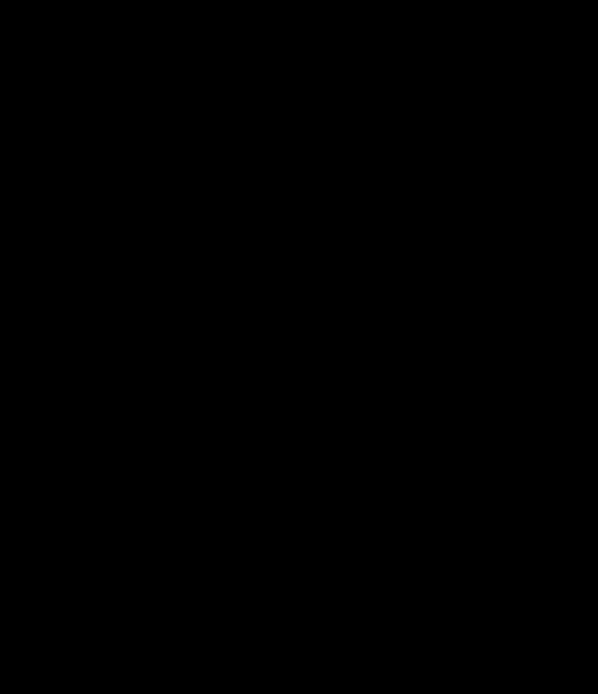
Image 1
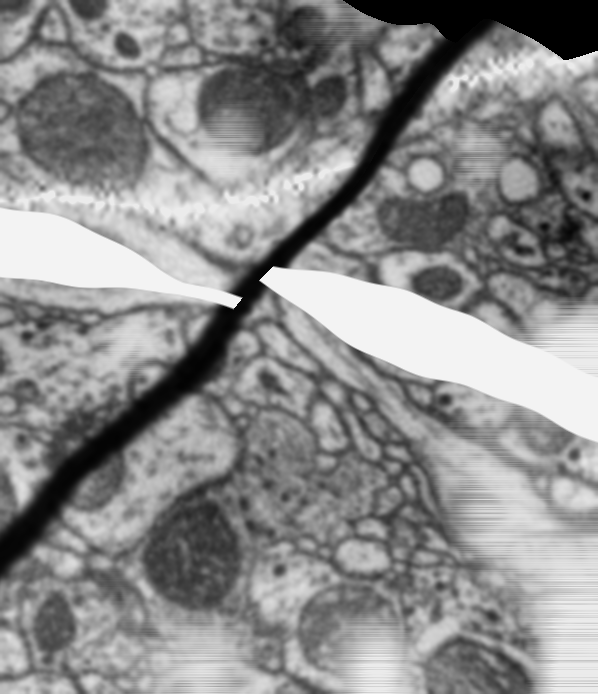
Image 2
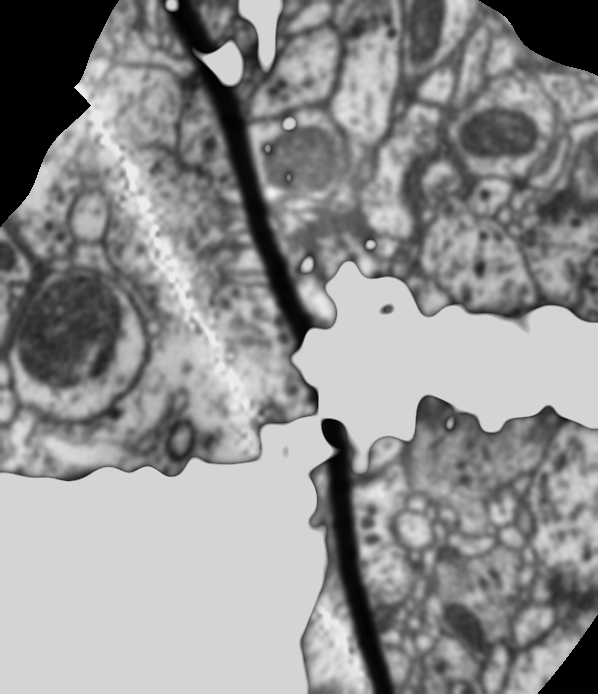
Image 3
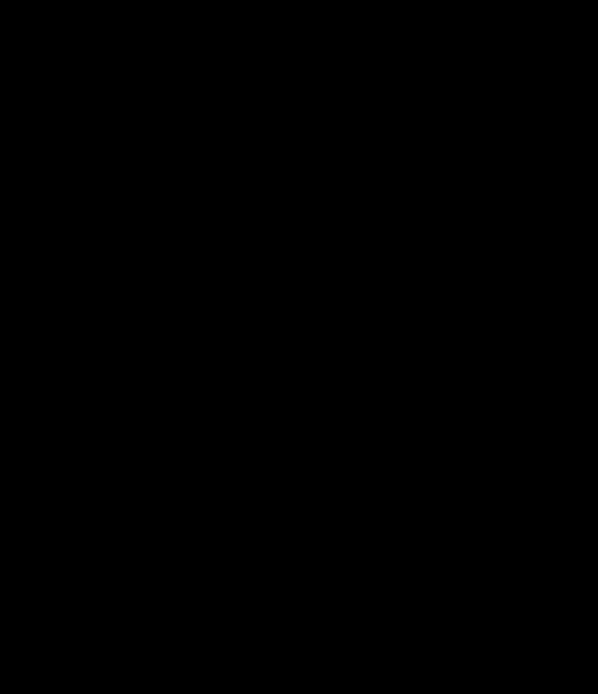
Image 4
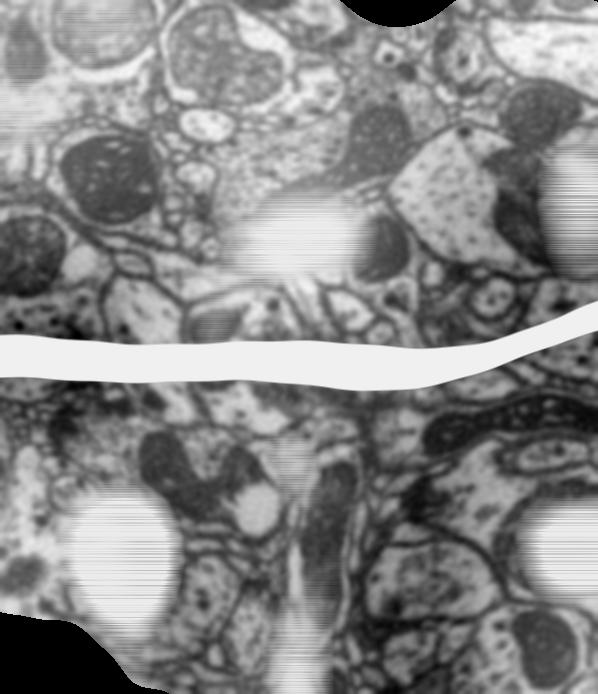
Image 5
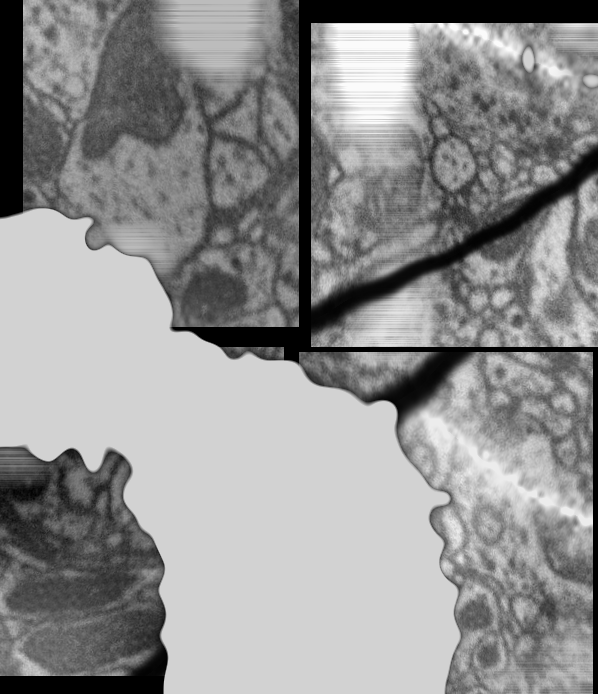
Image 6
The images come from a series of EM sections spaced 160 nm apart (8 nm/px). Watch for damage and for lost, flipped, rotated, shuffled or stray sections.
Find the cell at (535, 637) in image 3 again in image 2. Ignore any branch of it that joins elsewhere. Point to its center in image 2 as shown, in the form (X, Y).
(104, 689)

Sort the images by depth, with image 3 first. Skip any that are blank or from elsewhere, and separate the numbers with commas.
3, 2, 5, 6

